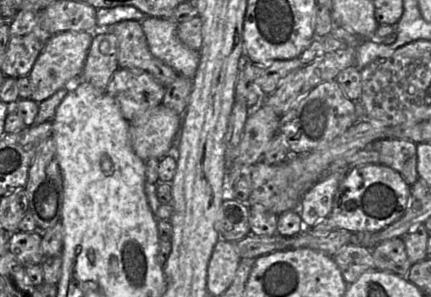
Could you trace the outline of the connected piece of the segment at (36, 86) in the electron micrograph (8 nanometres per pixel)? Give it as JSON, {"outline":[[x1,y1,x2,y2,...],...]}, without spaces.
{"outline":[[64,31,50,37,28,74,31,86,30,99,40,103,58,90,64,87,70,87,79,79,93,35,94,33,92,31]]}

